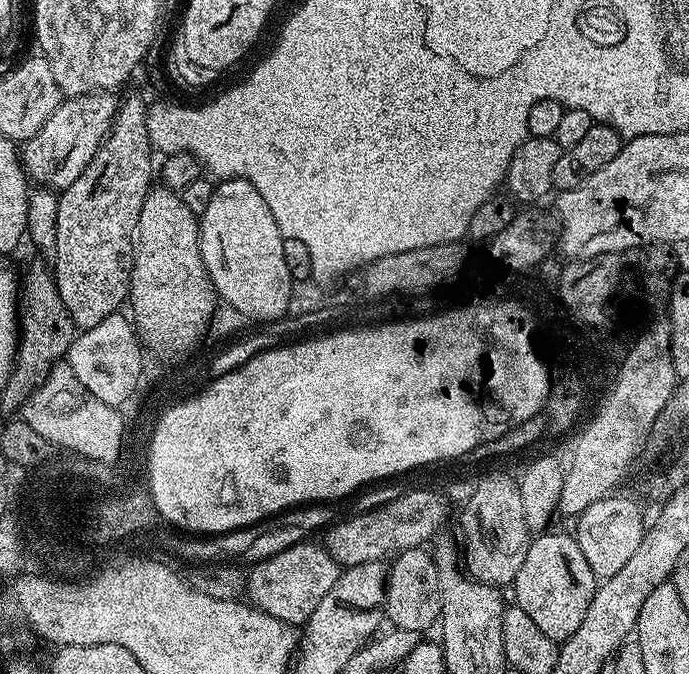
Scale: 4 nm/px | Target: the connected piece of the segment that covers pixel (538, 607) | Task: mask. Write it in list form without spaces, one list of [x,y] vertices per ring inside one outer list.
[[[545,531],[531,541],[522,561],[522,570],[518,570],[514,581],[516,588],[515,607],[530,614],[534,626],[546,634],[546,638],[563,642],[578,630],[586,610],[590,607],[590,598],[594,598],[598,577],[590,570],[575,535],[564,532]]]

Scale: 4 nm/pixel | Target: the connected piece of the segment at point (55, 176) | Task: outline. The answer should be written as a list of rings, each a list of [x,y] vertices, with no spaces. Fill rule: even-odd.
[[[111,91],[88,92],[85,96],[65,99],[46,118],[42,130],[22,144],[22,163],[29,181],[49,190],[63,190],[86,170],[94,154],[108,137],[108,131],[116,117],[118,100]],[[37,180],[37,181],[36,181]]]

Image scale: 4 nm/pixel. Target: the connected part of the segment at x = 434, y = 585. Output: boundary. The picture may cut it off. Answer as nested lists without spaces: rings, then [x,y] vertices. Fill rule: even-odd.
[[[427,547],[408,548],[405,552],[397,552],[387,569],[385,582],[385,598],[382,607],[393,629],[401,628],[417,634],[423,634],[428,627],[435,625],[440,619],[440,587],[438,586],[438,570],[433,553]]]

